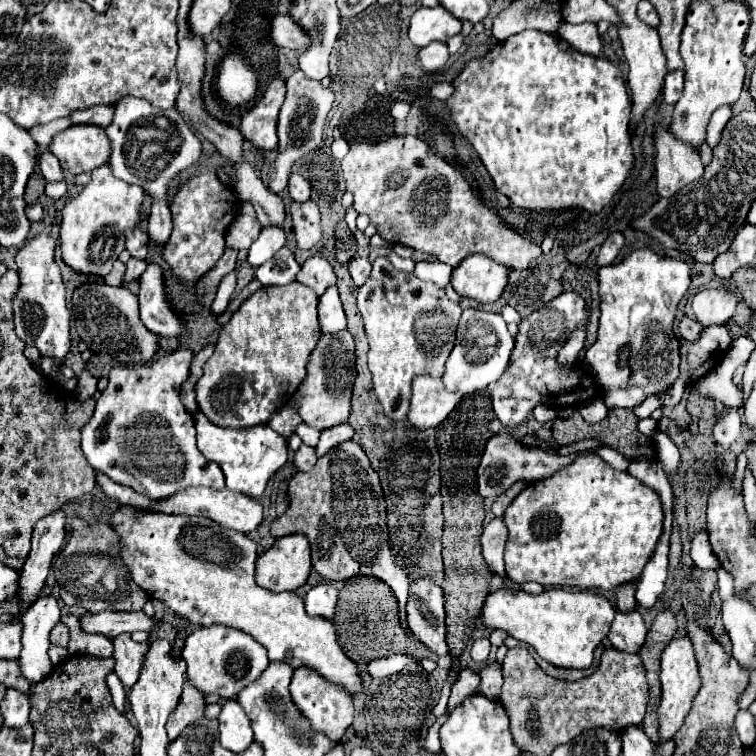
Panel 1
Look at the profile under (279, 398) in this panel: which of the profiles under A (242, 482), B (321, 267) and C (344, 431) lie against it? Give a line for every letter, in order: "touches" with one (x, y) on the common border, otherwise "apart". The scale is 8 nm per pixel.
A: touches (225, 426)
B: touches (308, 286)
C: apart

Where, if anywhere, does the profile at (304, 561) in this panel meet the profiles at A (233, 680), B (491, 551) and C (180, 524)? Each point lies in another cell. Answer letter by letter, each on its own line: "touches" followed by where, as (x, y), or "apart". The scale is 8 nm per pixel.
A: apart
B: apart
C: touches (266, 587)

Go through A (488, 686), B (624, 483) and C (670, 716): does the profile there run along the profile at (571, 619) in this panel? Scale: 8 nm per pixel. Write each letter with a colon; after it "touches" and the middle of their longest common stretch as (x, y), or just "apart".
A: apart
B: touches (572, 588)
C: apart

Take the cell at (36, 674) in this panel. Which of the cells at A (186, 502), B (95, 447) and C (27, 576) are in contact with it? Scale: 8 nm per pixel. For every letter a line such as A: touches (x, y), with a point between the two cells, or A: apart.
A: apart
B: apart
C: touches (31, 605)

